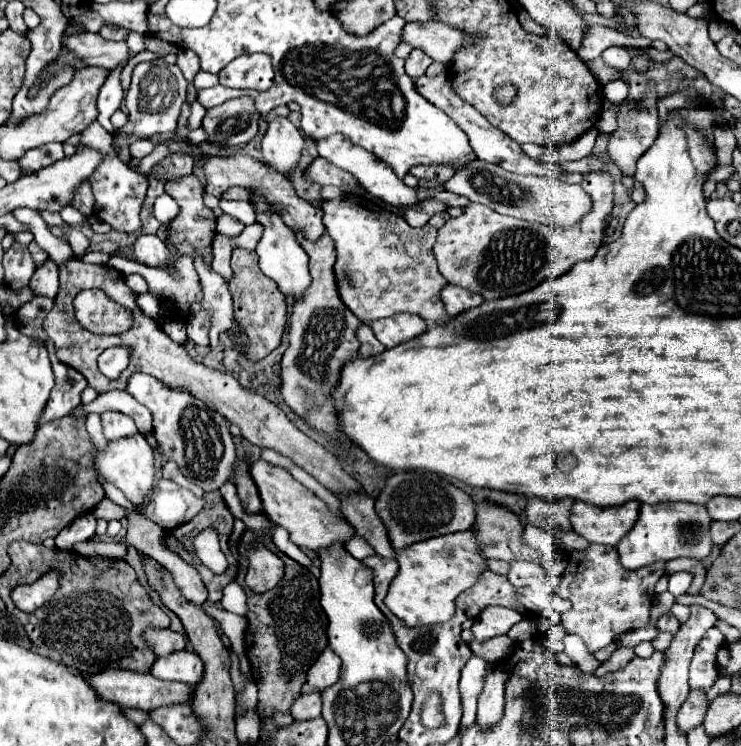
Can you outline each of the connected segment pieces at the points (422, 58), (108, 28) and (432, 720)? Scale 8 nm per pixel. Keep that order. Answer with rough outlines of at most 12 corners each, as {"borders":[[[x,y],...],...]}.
{"borders":[[[413,49],[405,61],[409,77],[419,79],[425,75],[433,59]],[[105,25],[99,31],[105,39],[125,41],[127,29]],[[429,695],[421,713],[425,727],[439,727],[443,723],[441,701]]]}

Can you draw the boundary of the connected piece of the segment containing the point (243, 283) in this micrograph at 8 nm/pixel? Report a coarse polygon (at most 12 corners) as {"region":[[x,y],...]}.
{"region":[[233,249],[239,331],[245,357],[259,361],[281,343],[285,295],[257,265]]}

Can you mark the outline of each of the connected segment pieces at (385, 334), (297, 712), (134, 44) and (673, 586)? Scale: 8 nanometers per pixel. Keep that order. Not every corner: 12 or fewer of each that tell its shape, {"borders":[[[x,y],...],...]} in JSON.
{"borders":[[[397,313],[371,323],[385,347],[409,341],[427,329],[413,313]],[[301,693],[291,707],[293,719],[321,715],[321,695]],[[137,31],[127,33],[131,53],[145,49],[145,35]],[[673,573],[669,593],[679,597],[693,583],[693,573]]]}

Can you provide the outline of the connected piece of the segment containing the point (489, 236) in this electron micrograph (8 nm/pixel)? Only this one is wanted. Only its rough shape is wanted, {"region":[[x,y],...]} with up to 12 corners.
{"region":[[585,173],[593,207],[573,227],[479,203],[433,253],[447,283],[499,299],[593,259],[613,177]]}

